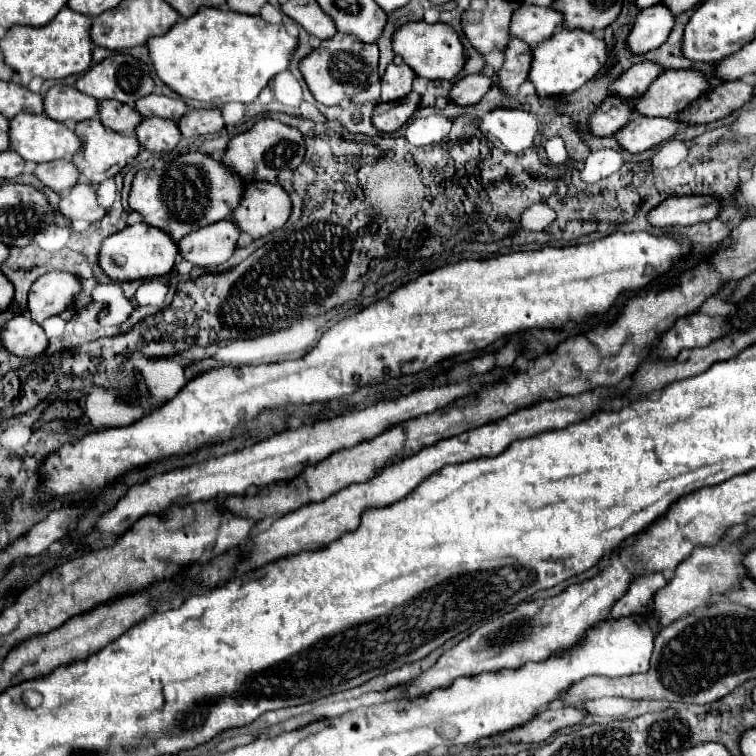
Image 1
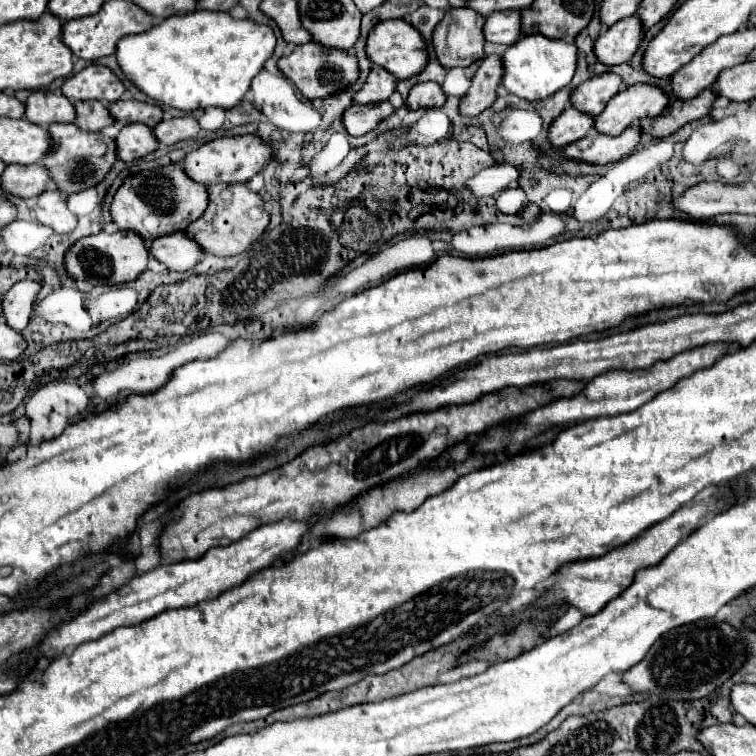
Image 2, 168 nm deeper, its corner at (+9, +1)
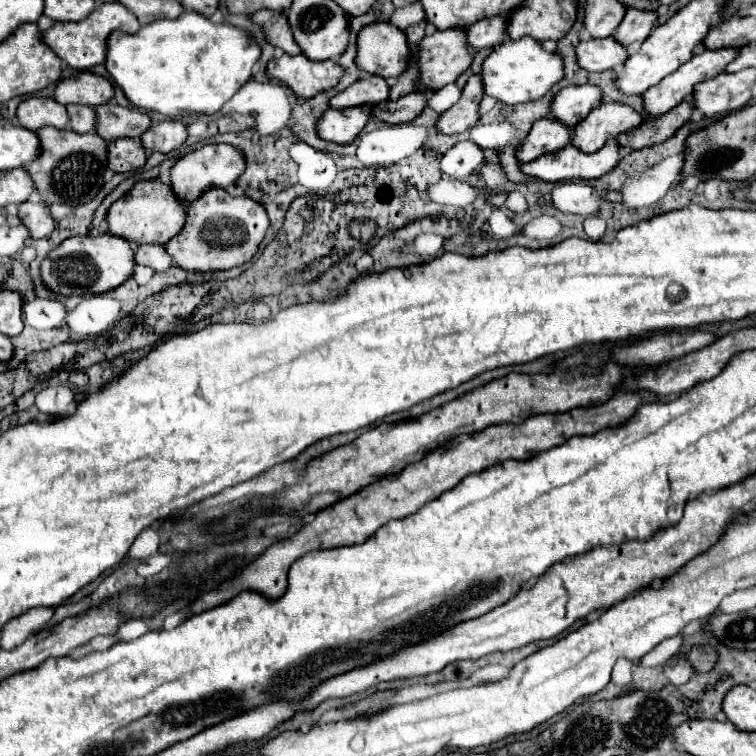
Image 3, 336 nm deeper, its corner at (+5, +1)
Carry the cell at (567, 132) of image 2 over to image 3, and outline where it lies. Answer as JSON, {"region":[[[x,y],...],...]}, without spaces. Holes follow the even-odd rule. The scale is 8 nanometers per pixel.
{"region":[[[540,119],[532,125],[528,137],[516,147],[516,159],[518,163],[530,163],[540,155],[558,151],[570,143],[572,127],[552,121],[552,119]]]}

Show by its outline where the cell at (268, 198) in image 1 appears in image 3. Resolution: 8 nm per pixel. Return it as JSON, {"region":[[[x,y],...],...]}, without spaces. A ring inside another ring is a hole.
{"region":[[[208,189],[208,193],[188,205],[182,231],[164,247],[170,253],[174,265],[182,267],[184,271],[222,271],[248,263],[258,251],[268,227],[270,219],[258,201],[246,195],[234,197],[224,189]]]}

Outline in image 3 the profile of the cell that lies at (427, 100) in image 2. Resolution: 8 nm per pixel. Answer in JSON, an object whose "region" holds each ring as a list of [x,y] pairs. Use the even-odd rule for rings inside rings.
{"region":[[[432,91],[428,93],[408,93],[400,97],[398,101],[384,101],[380,105],[372,107],[372,117],[384,121],[384,123],[410,123],[420,111],[424,109],[426,101],[430,99]]]}

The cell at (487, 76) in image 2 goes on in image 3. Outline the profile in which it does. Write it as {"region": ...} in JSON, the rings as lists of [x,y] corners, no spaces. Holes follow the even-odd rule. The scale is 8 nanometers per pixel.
{"region":[[[472,75],[462,89],[462,97],[436,121],[436,131],[444,135],[464,133],[478,123],[478,105],[484,97],[480,75]]]}

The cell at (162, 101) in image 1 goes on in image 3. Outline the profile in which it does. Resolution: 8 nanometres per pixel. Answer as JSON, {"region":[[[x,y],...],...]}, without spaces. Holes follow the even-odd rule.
{"region":[[[100,105],[96,107],[96,133],[106,141],[120,137],[140,139],[142,133],[150,127],[150,117],[140,109],[120,107],[120,105]]]}

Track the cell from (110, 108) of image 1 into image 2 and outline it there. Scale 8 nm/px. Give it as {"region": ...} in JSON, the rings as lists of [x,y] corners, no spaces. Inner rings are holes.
{"region":[[[76,101],[76,125],[86,131],[102,131],[108,125],[114,125],[108,107],[102,101]]]}

